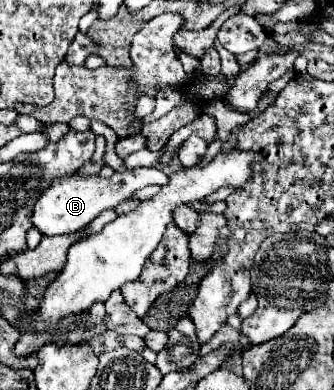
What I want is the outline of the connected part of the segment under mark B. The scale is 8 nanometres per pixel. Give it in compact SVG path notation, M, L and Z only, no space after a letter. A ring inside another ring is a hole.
M153 167L137 168L125 171L125 173L115 173L113 177L101 177L101 175L79 175L71 173L63 179L53 179L51 187L41 193L37 199L37 205L33 209L33 225L43 233L43 235L65 235L65 233L75 233L83 227L87 227L101 211L113 209L119 203L127 201L133 191L142 189L147 185L165 185L169 177L161 173L159 169L155 171Z

